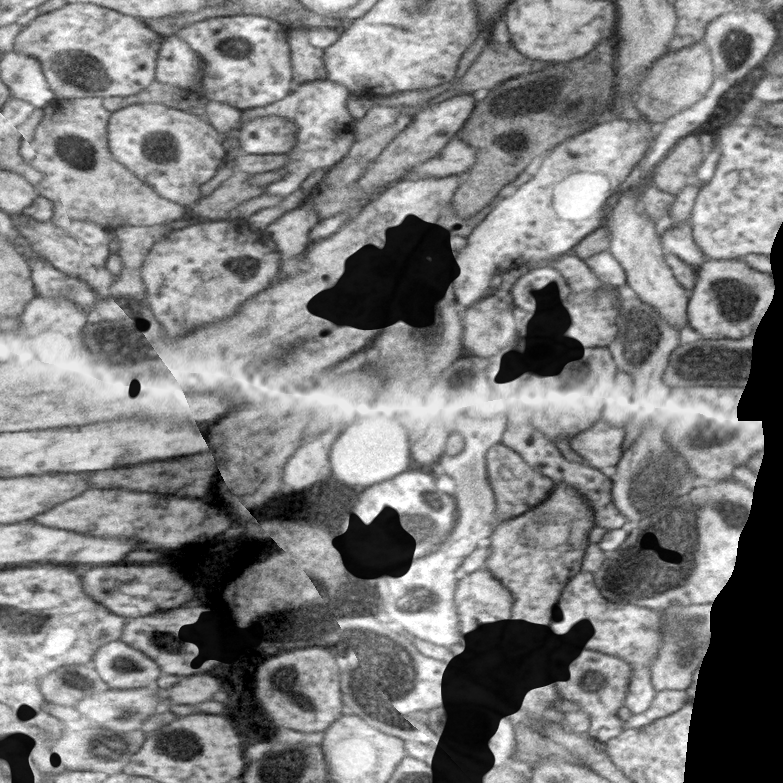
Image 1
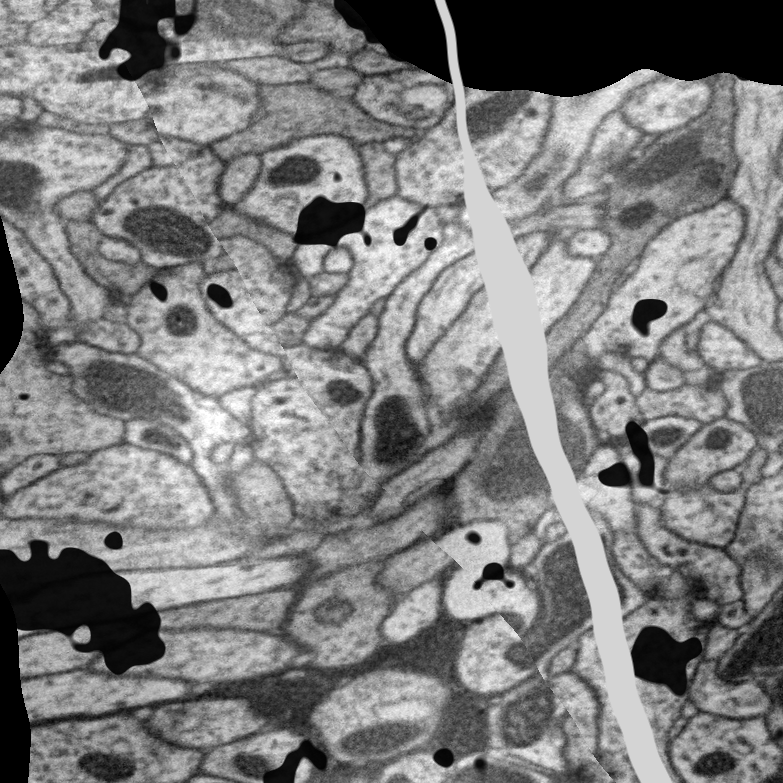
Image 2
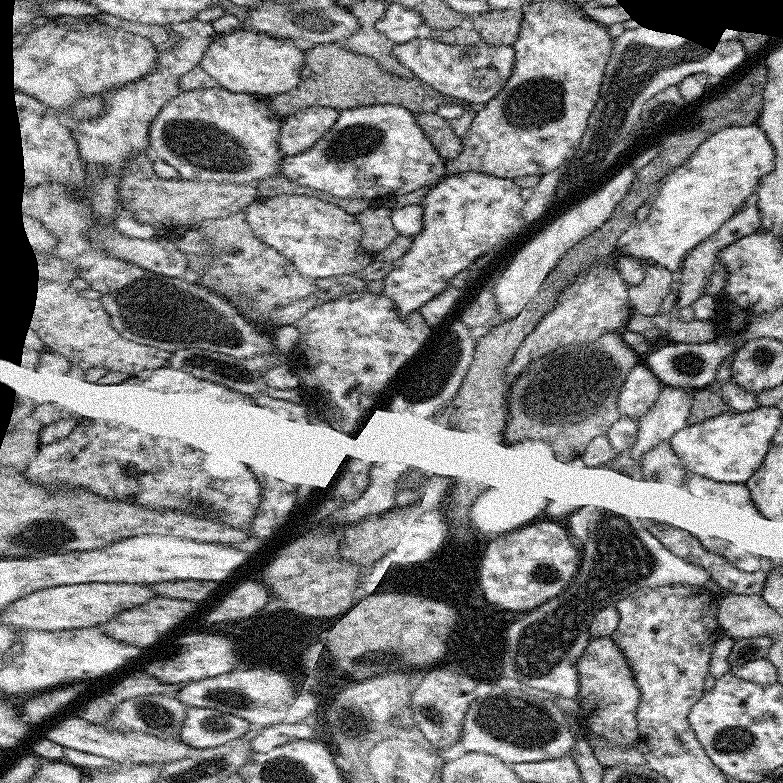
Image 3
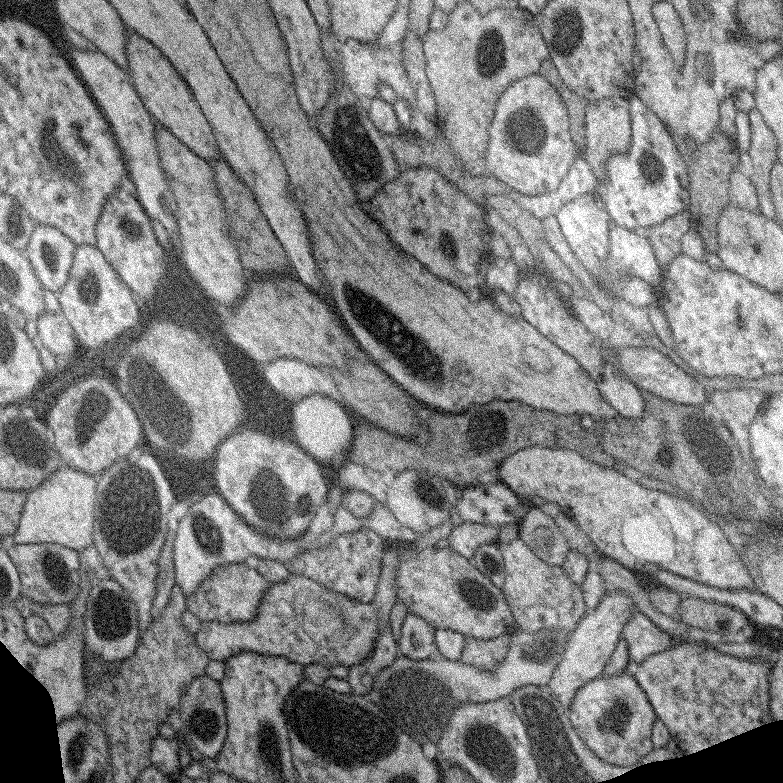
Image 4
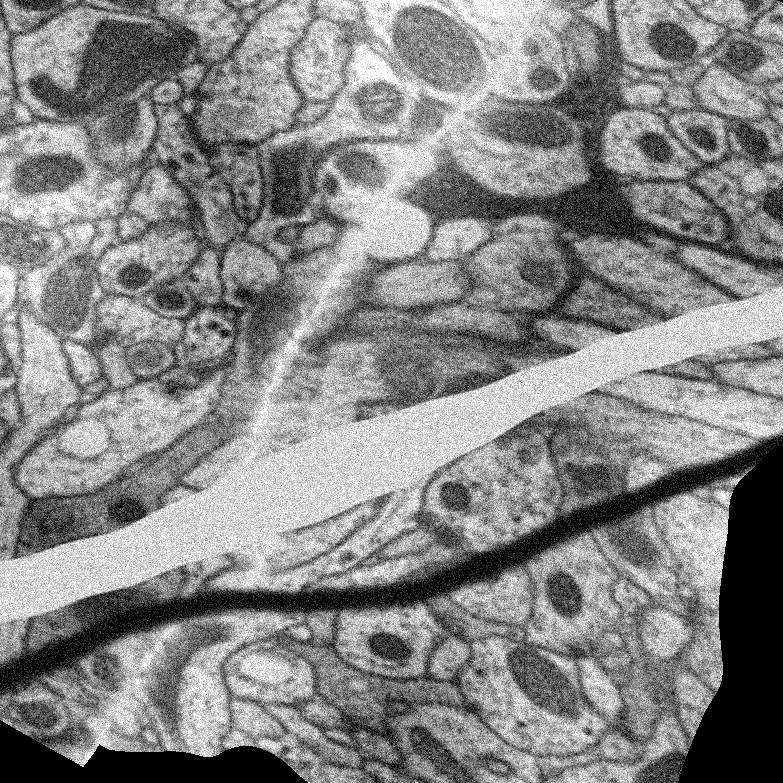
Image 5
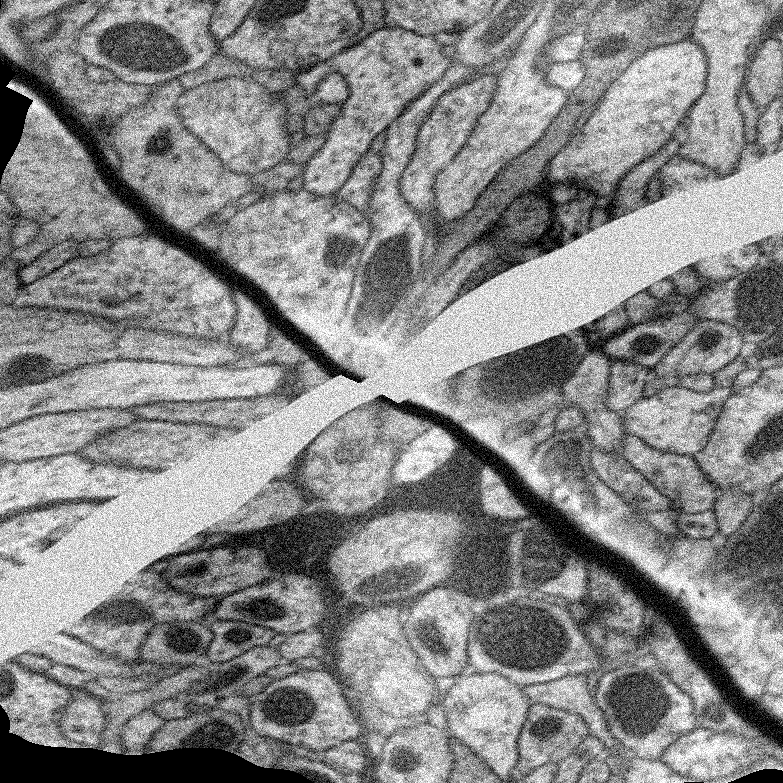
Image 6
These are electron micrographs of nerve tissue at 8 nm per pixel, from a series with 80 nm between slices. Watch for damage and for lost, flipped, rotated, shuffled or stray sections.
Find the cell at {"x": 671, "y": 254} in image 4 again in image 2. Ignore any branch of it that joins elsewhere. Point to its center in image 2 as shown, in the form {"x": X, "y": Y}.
{"x": 384, "y": 184}

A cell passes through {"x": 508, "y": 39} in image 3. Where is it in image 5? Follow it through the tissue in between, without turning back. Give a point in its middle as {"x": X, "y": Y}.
{"x": 247, "y": 716}

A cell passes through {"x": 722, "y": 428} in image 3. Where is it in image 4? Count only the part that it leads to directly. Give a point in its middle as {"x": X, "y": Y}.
{"x": 416, "y": 640}

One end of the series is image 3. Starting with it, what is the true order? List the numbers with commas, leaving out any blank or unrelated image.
3, 6, 2, 5, 1, 4

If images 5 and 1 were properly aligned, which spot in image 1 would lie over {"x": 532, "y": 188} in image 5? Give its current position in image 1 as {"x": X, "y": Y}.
{"x": 267, "y": 569}

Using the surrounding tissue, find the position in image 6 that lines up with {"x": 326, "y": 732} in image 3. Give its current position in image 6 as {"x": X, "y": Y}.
{"x": 324, "y": 661}

